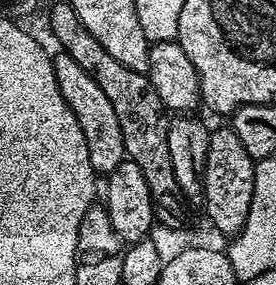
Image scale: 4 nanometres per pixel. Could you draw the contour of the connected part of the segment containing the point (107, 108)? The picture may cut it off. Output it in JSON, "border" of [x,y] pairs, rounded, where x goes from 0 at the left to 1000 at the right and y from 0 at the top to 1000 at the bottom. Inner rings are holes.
{"border":[[[225,175],[188,218],[203,256],[203,298],[217,298],[217,326],[246,382],[261,382],[319,495],[319,565],[359,618],[395,618],[399,604],[420,593],[420,579],[435,579],[446,558],[460,554],[449,467],[435,467],[435,421],[420,414],[420,382],[406,382],[406,354],[391,354],[377,312],[362,312],[362,298],[348,298],[348,284],[333,284],[333,270],[319,270],[319,256],[304,256],[304,242],[290,242],[290,228],[275,228],[275,214],[261,214],[261,200],[246,200],[239,179]]]}

